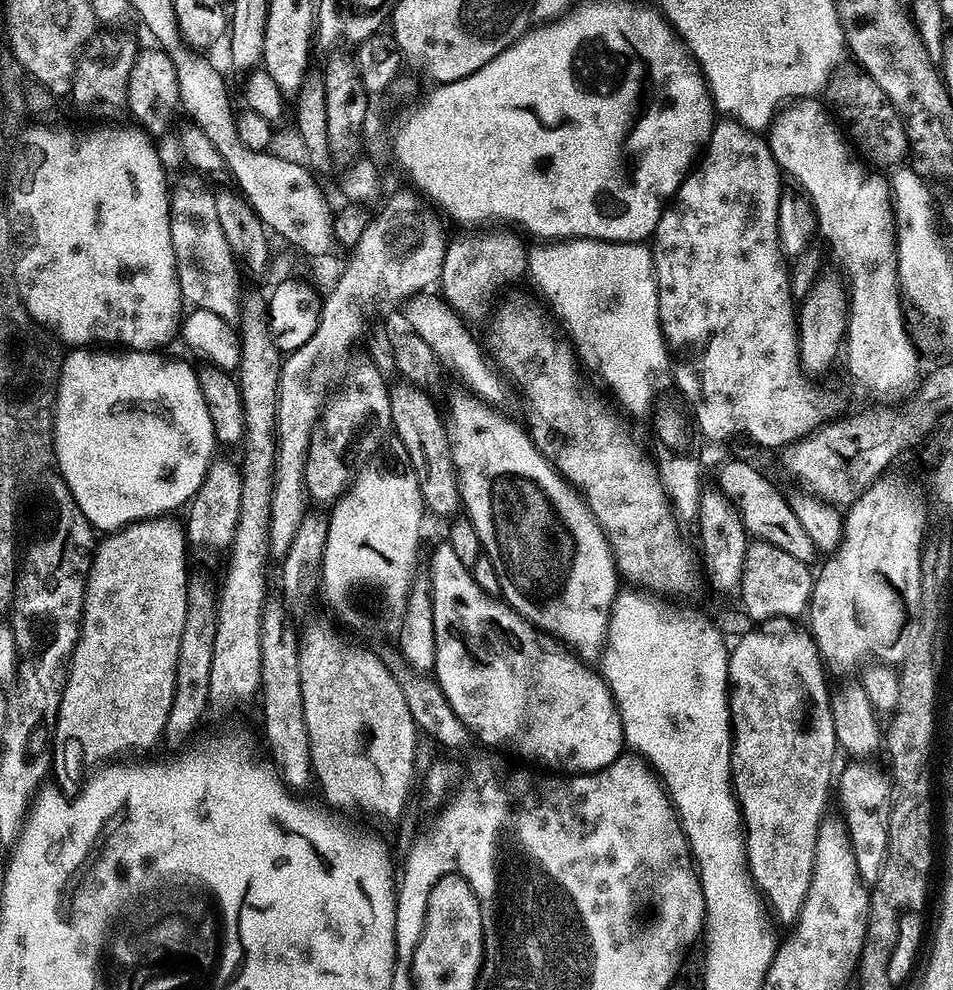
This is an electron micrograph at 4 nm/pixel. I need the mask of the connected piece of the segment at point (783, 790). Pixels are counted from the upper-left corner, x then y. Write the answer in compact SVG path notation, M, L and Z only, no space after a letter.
M808 630L804 632L748 632L735 645L730 648L728 658L728 678L730 688L730 707L732 710L732 787L736 794L736 803L740 806L742 813L742 823L746 833L744 838L744 851L748 854L748 872L752 875L752 881L756 883L756 888L764 897L765 905L777 921L788 926L795 925L800 918L800 911L806 902L808 891L812 882L812 872L816 862L816 843L820 825L826 819L824 807L828 804L828 787L834 784L834 768L832 763L836 760L838 745L836 743L836 731L834 730L834 718L828 703L830 691L828 684L824 681L826 669L820 652L812 641L812 633Z

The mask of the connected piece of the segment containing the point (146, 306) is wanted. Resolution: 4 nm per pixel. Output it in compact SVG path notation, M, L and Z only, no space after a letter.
M139 127L120 128L117 132L104 132L100 136L100 145L92 144L77 151L75 145L67 138L47 136L41 141L43 152L40 162L40 178L32 181L19 208L29 213L35 226L35 247L30 256L24 260L24 296L27 297L27 305L39 316L39 321L45 321L49 325L56 325L56 330L61 341L68 346L119 346L124 350L133 352L155 352L163 349L163 344L168 344L178 336L178 325L182 320L182 297L180 283L176 273L176 259L172 249L172 213L170 211L170 188L164 185L164 164L152 145L153 139L147 132Z

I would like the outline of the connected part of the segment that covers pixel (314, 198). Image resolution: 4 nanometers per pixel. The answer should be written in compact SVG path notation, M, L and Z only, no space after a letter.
M248 149L248 158L232 162L228 167L237 189L251 205L260 219L275 235L290 242L291 247L301 247L321 258L329 255L331 243L331 217L333 212L325 201L322 186L307 165L296 162L275 152Z

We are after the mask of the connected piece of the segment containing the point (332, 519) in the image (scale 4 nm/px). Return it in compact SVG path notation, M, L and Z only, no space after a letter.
M384 468L381 472L361 471L352 481L352 487L336 501L330 512L319 583L329 610L346 627L353 628L358 635L376 644L383 640L395 641L408 613L412 585L418 580L416 563L420 560L420 527L426 517L424 499L418 490L418 478L410 470L395 472L392 468Z

